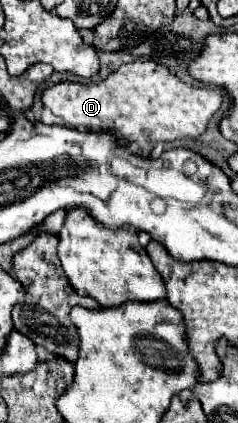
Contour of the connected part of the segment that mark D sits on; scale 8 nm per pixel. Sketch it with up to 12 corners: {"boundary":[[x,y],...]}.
{"boundary":[[152,60],[58,82],[42,104],[76,130],[198,138],[218,88]]}

